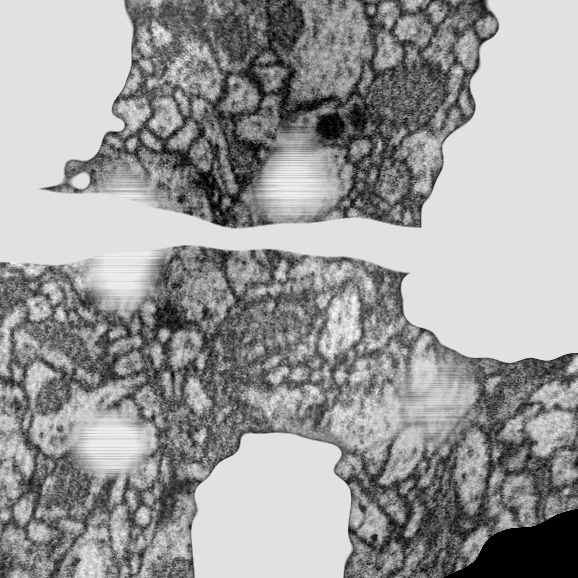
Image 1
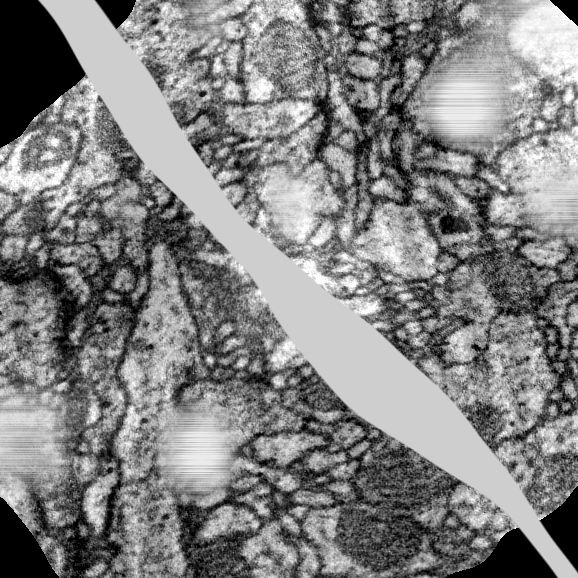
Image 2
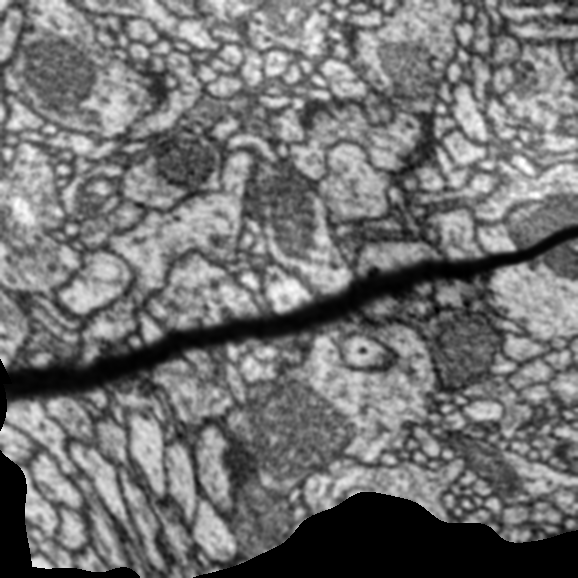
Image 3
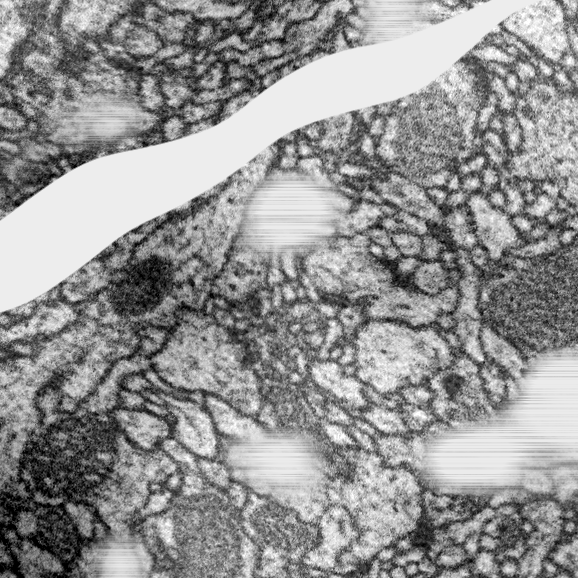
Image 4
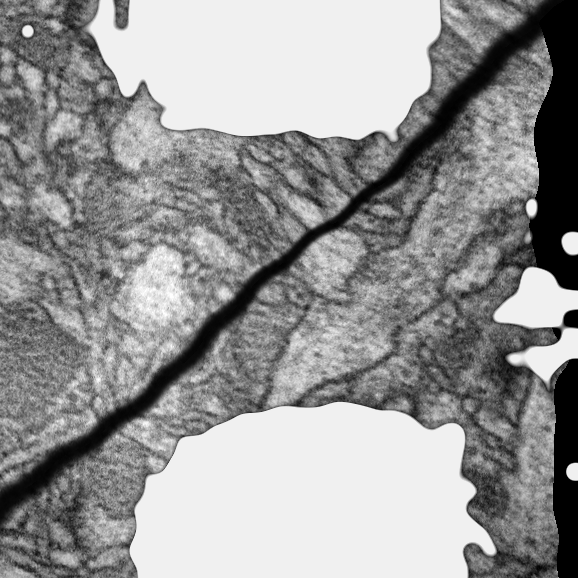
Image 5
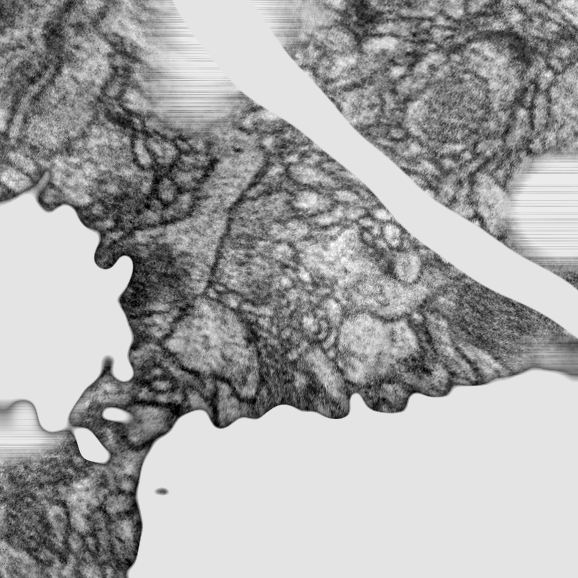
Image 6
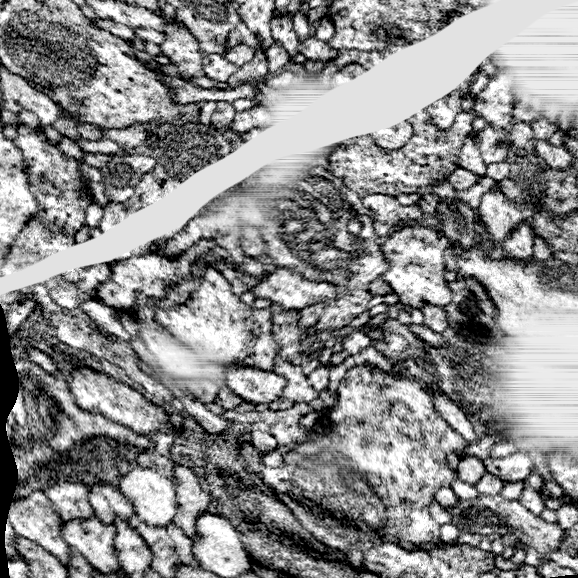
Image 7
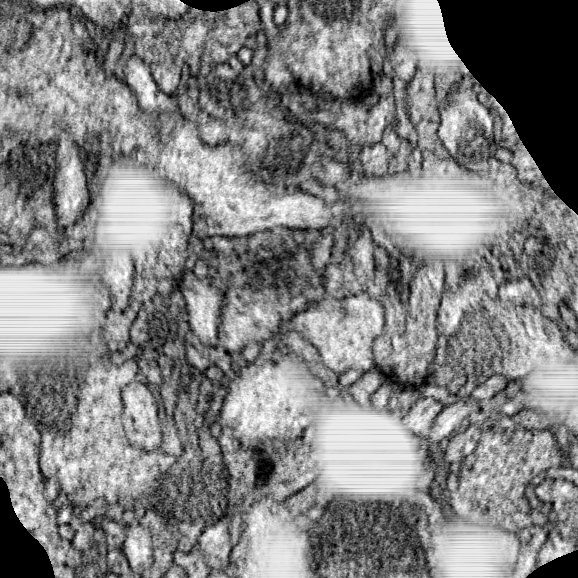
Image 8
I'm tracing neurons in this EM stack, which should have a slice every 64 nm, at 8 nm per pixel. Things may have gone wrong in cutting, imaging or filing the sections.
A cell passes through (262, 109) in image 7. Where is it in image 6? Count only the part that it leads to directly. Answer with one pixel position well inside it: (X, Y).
(166, 193)

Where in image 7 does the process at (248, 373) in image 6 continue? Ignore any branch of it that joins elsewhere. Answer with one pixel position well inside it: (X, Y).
(221, 330)

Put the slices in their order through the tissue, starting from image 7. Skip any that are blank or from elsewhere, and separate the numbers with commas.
7, 1, 3, 8, 2, 5, 4, 6

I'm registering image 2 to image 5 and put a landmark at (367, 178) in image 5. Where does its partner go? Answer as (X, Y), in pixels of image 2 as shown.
(278, 520)

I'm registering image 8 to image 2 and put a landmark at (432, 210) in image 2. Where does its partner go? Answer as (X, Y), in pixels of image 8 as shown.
(284, 459)

